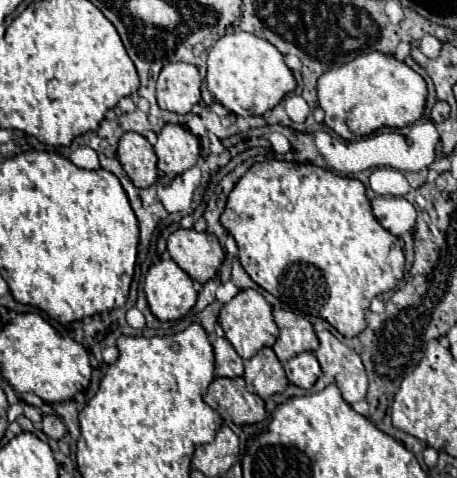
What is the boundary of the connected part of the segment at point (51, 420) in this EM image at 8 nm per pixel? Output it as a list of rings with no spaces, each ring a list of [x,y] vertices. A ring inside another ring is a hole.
[[[45,415],[41,423],[43,423],[43,433],[45,435],[49,435],[49,437],[53,437],[57,441],[65,435],[65,425],[57,415]]]

